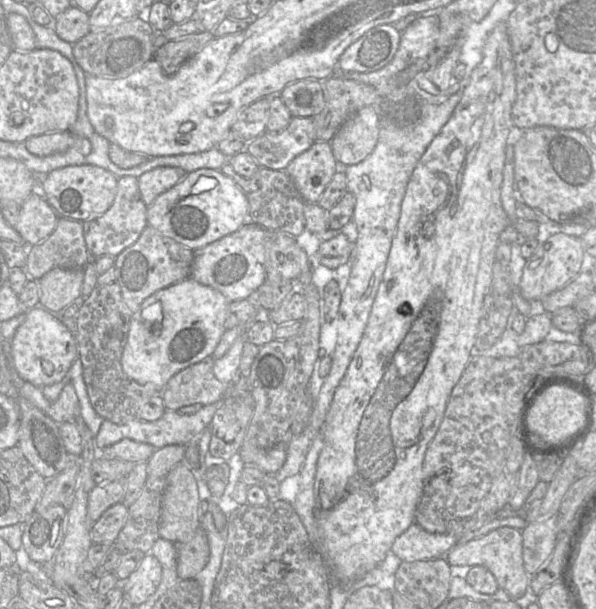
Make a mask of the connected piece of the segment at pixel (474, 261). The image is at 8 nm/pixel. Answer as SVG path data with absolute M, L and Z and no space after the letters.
M506 22L499 23L488 36L480 63L472 72L461 92L461 98L452 115L434 137L420 158L406 187L396 232L392 239L382 281L368 317L363 336L352 356L347 370L335 390L330 408L321 428L324 445L320 452L314 482L314 516L319 529L319 543L315 549L321 553L333 577L341 583L353 582L378 566L391 553L395 539L415 523L415 513L424 490L423 461L429 443L443 420L450 394L458 383L475 345L484 297L491 282L495 252L500 233L510 224L528 239L538 234L538 223L517 217L511 221L501 203L501 185L506 157L507 139L513 127L512 107L516 100L515 64Z

